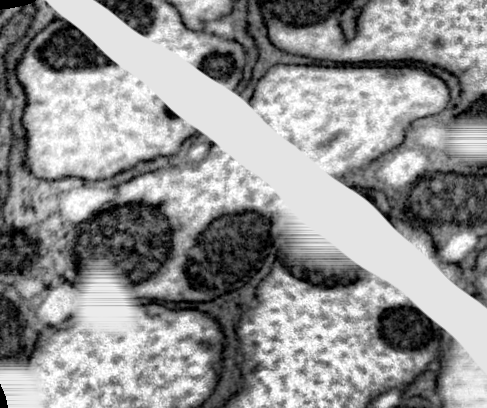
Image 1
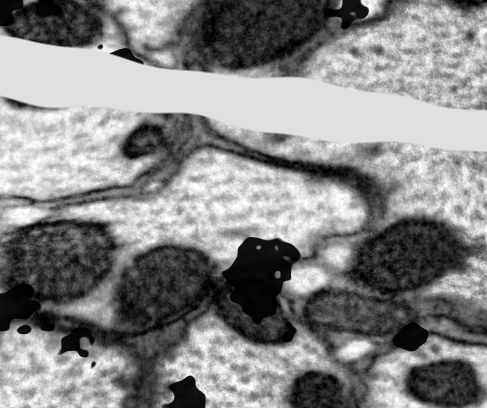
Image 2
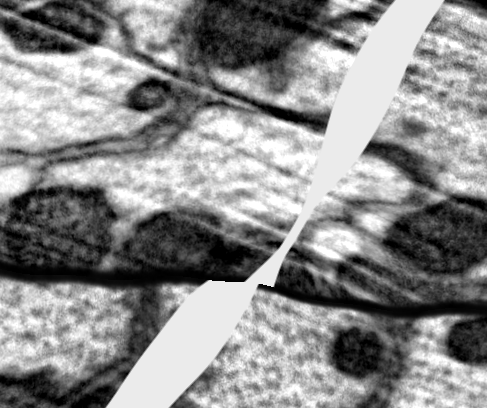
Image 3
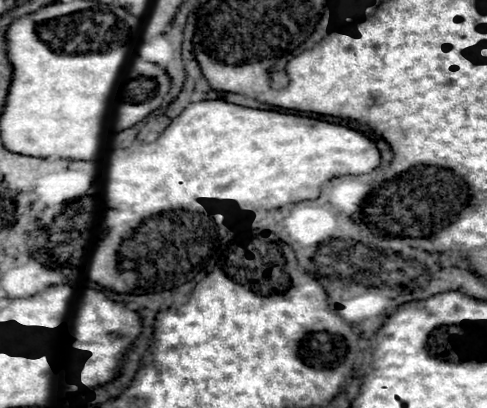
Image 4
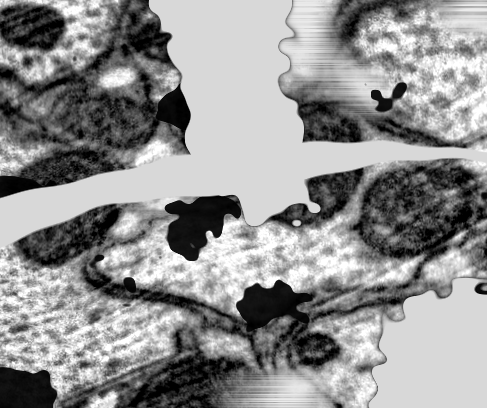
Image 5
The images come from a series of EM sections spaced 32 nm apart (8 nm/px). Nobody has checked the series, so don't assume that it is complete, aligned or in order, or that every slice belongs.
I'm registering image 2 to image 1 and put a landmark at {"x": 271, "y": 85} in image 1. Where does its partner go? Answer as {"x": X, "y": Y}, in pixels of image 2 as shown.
{"x": 200, "y": 164}

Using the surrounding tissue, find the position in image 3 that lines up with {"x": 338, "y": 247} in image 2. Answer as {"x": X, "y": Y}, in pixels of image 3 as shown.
{"x": 380, "y": 215}

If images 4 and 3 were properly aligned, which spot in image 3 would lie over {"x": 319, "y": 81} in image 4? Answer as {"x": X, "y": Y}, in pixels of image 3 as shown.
{"x": 310, "y": 80}

